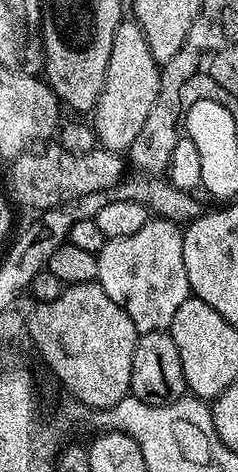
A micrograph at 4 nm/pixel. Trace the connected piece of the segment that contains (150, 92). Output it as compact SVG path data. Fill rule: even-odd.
M122 21L114 33L104 88L90 115L90 126L103 150L124 153L134 145L146 117L150 117L150 109L154 109L154 101L158 101L161 70L140 26L134 21Z

